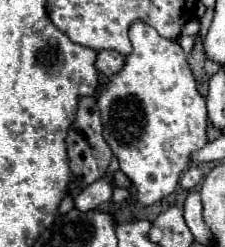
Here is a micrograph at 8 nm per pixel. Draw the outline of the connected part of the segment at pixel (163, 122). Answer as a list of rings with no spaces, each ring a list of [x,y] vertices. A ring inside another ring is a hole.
[[[136,21],[130,27],[130,41],[134,49],[126,57],[124,69],[118,75],[114,75],[106,87],[100,89],[98,107],[102,111],[104,137],[112,147],[114,155],[118,157],[120,169],[132,179],[134,187],[138,189],[138,201],[142,205],[152,205],[176,189],[180,173],[188,169],[190,153],[208,143],[206,139],[208,113],[206,113],[206,101],[196,91],[194,75],[178,43],[158,37],[158,33],[142,21]]]

